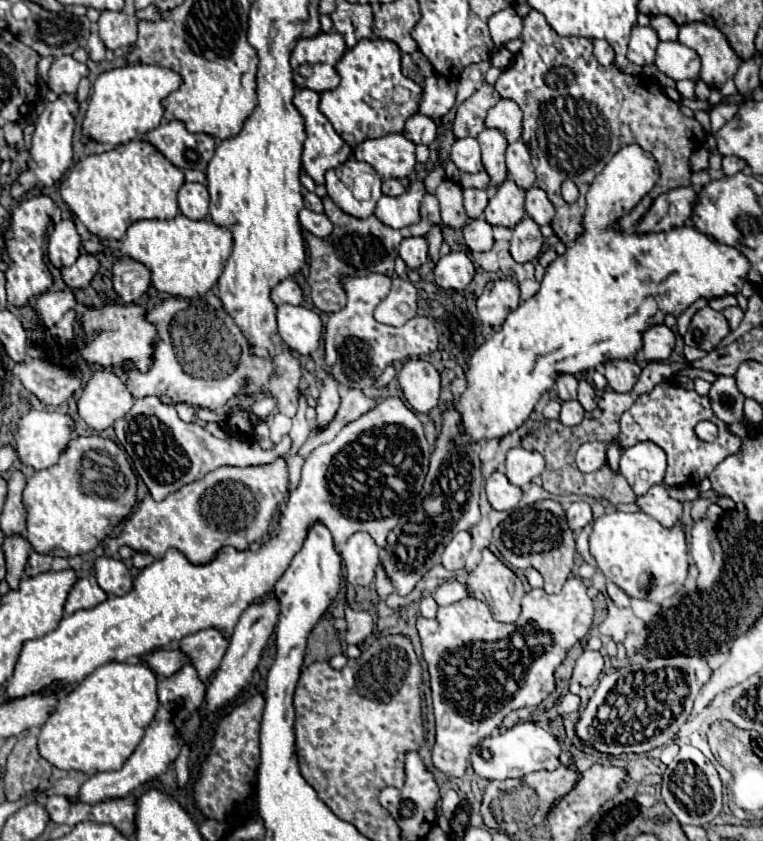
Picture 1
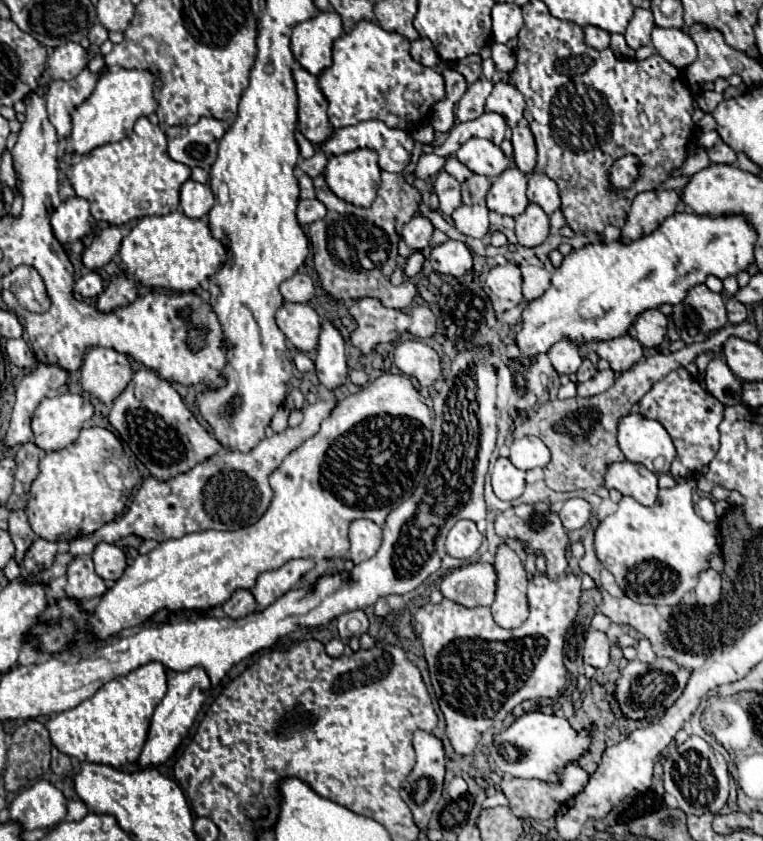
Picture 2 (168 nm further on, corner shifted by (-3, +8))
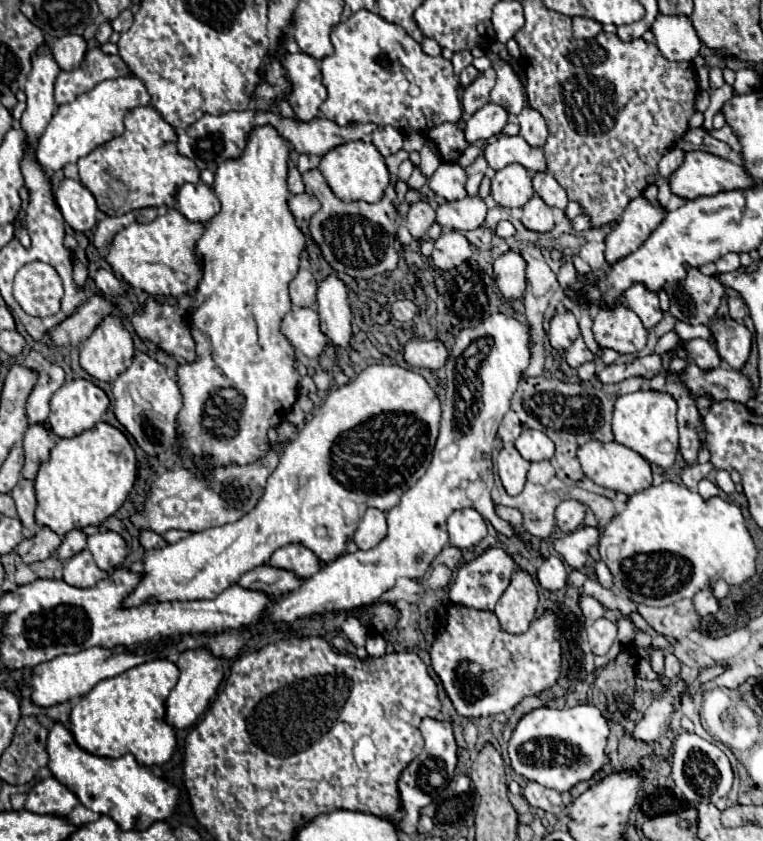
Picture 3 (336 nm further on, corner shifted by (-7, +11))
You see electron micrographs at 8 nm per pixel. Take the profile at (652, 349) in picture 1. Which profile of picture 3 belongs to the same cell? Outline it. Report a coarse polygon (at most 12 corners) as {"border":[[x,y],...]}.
{"border":[[633,285],[625,291],[625,305],[645,329],[663,319],[655,293]]}

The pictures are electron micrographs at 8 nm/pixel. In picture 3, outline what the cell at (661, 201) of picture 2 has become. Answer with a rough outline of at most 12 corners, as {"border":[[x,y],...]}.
{"border":[[633,199],[605,239],[607,263],[641,247],[665,209]]}

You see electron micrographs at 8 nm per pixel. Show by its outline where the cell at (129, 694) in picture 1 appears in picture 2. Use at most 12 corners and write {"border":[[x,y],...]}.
{"border":[[149,662],[45,722],[59,752],[137,762],[165,666]]}

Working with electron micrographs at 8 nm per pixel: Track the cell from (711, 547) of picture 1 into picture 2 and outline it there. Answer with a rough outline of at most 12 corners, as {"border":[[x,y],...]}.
{"border":[[701,572],[695,598],[701,608],[721,598],[721,576]]}

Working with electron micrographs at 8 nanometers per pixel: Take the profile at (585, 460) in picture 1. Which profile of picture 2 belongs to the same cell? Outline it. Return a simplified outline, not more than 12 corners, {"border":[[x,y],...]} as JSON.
{"border":[[685,368],[641,398],[673,438],[675,480],[701,472],[719,444],[723,404]]}

